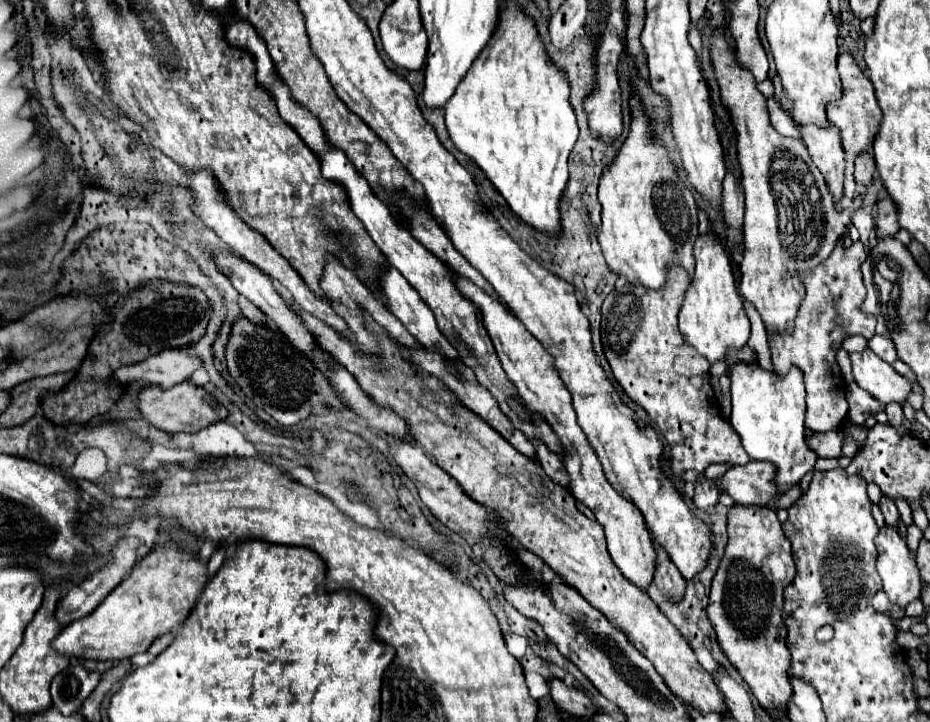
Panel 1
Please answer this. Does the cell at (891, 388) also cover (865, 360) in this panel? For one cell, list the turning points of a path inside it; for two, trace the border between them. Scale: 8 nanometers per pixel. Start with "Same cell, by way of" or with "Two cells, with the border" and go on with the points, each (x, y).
Same cell, by way of (874, 376)

